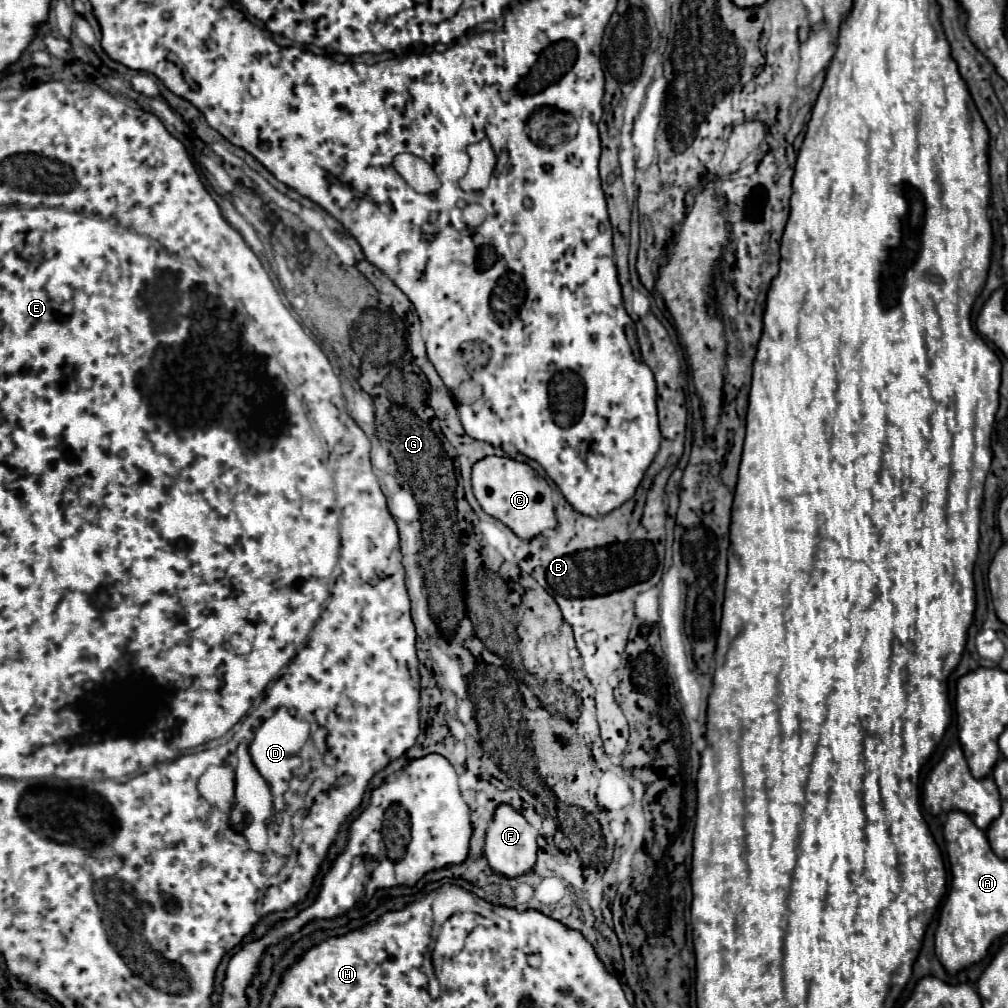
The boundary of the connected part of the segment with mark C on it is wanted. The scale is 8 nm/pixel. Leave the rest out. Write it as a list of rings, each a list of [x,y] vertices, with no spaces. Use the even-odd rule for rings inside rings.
[[[483,457],[483,461],[475,461],[473,465],[471,483],[483,511],[505,523],[521,539],[549,535],[555,529],[557,519],[551,499],[551,487],[527,463],[515,461],[511,457]]]

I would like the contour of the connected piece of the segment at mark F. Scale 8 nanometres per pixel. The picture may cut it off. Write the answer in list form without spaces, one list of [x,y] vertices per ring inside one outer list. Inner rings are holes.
[[[497,805],[491,825],[485,833],[485,857],[493,871],[505,877],[517,877],[533,869],[537,859],[537,833],[527,819],[511,805]]]

